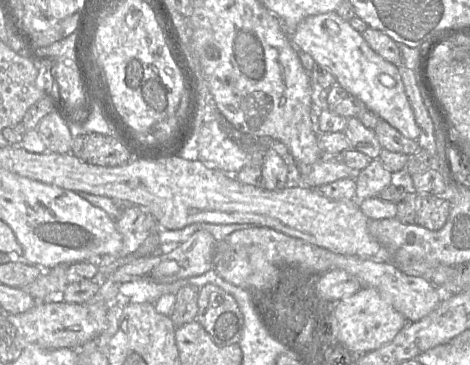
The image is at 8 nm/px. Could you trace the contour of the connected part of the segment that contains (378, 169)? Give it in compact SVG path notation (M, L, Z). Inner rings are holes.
M375 159L358 173L355 181L355 201L358 202L376 197L383 188L391 184L392 173L383 166L379 159Z

